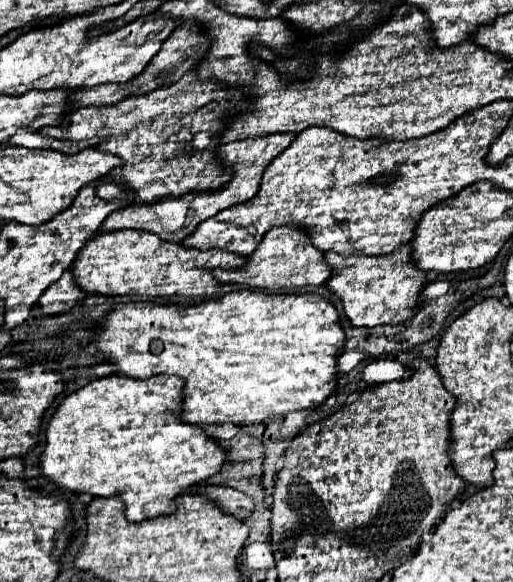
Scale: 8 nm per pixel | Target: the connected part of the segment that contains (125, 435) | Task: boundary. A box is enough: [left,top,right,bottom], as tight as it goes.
[39,375,225,523]

